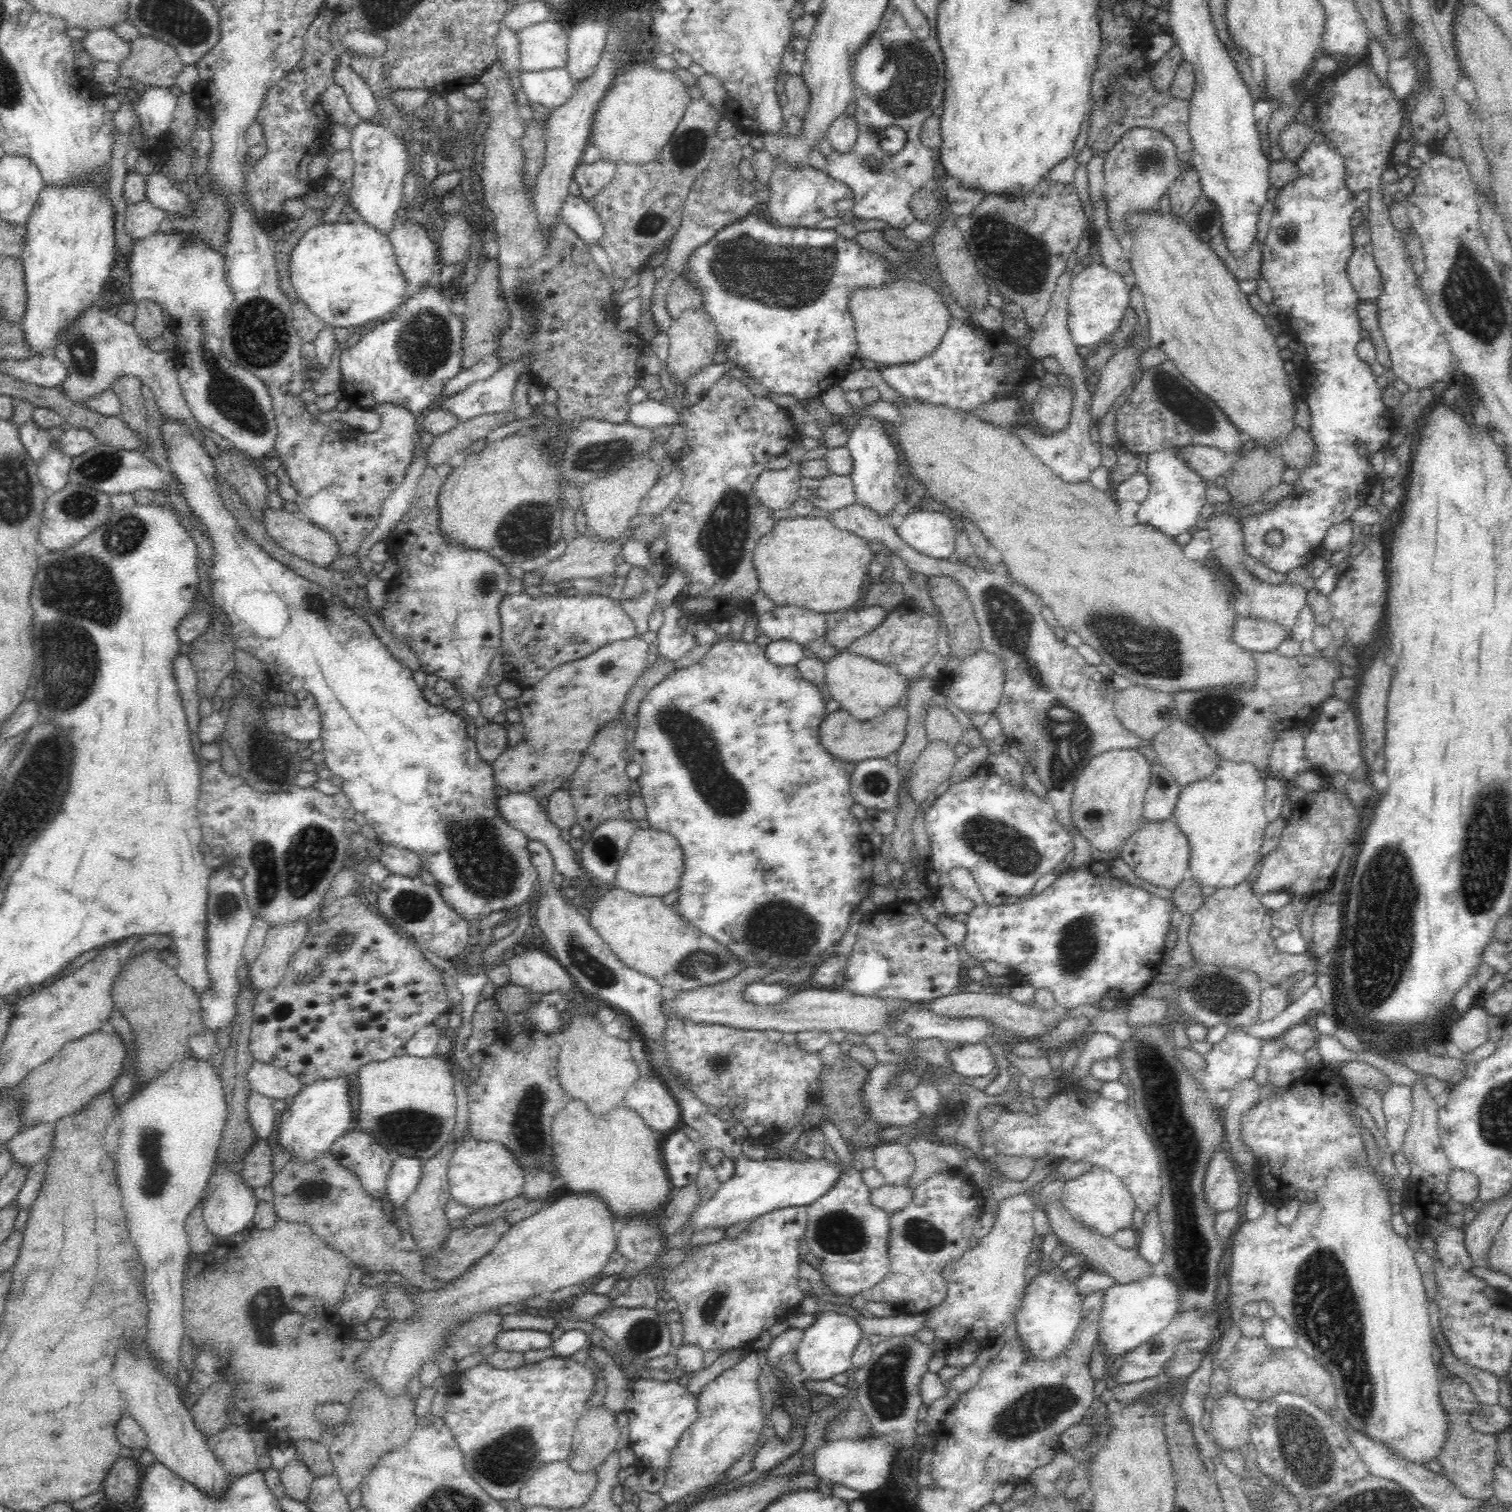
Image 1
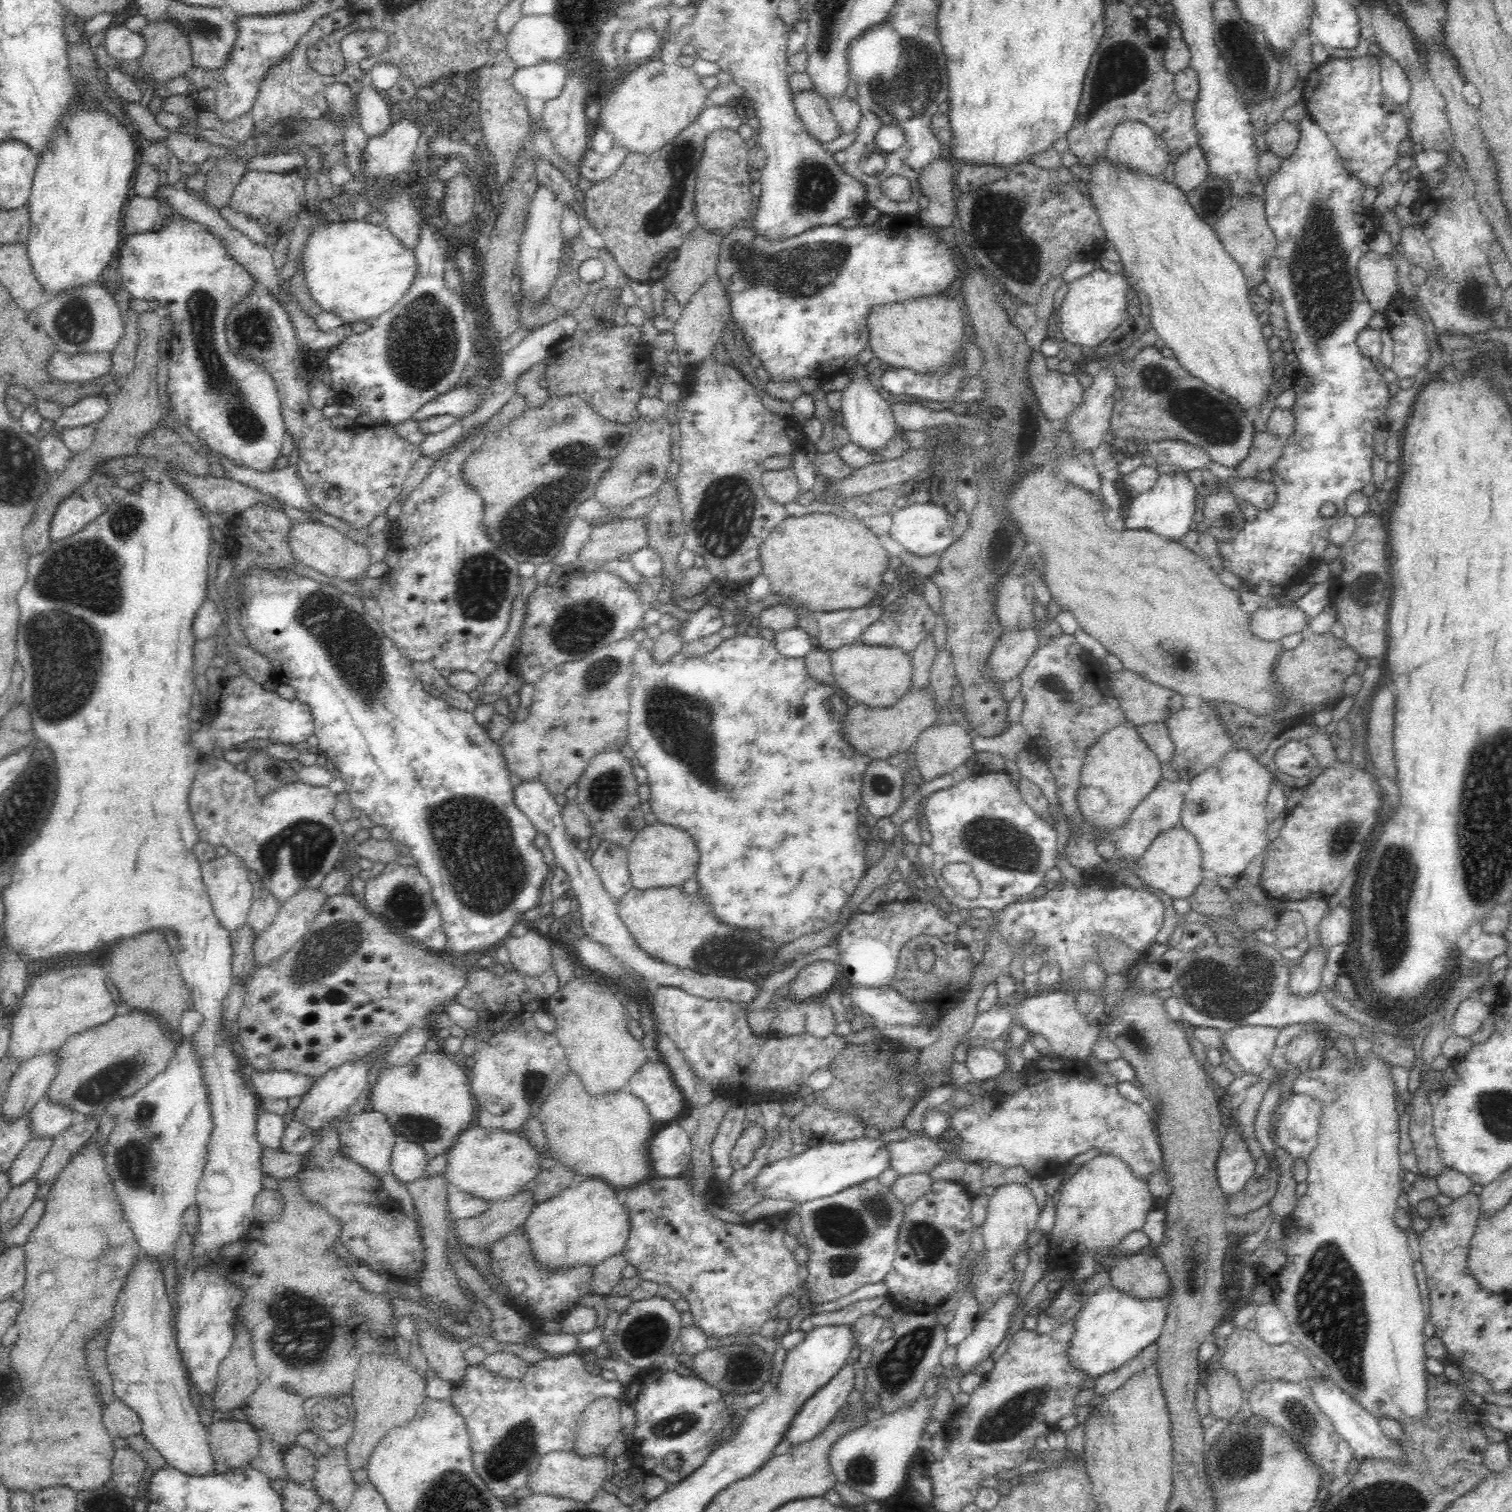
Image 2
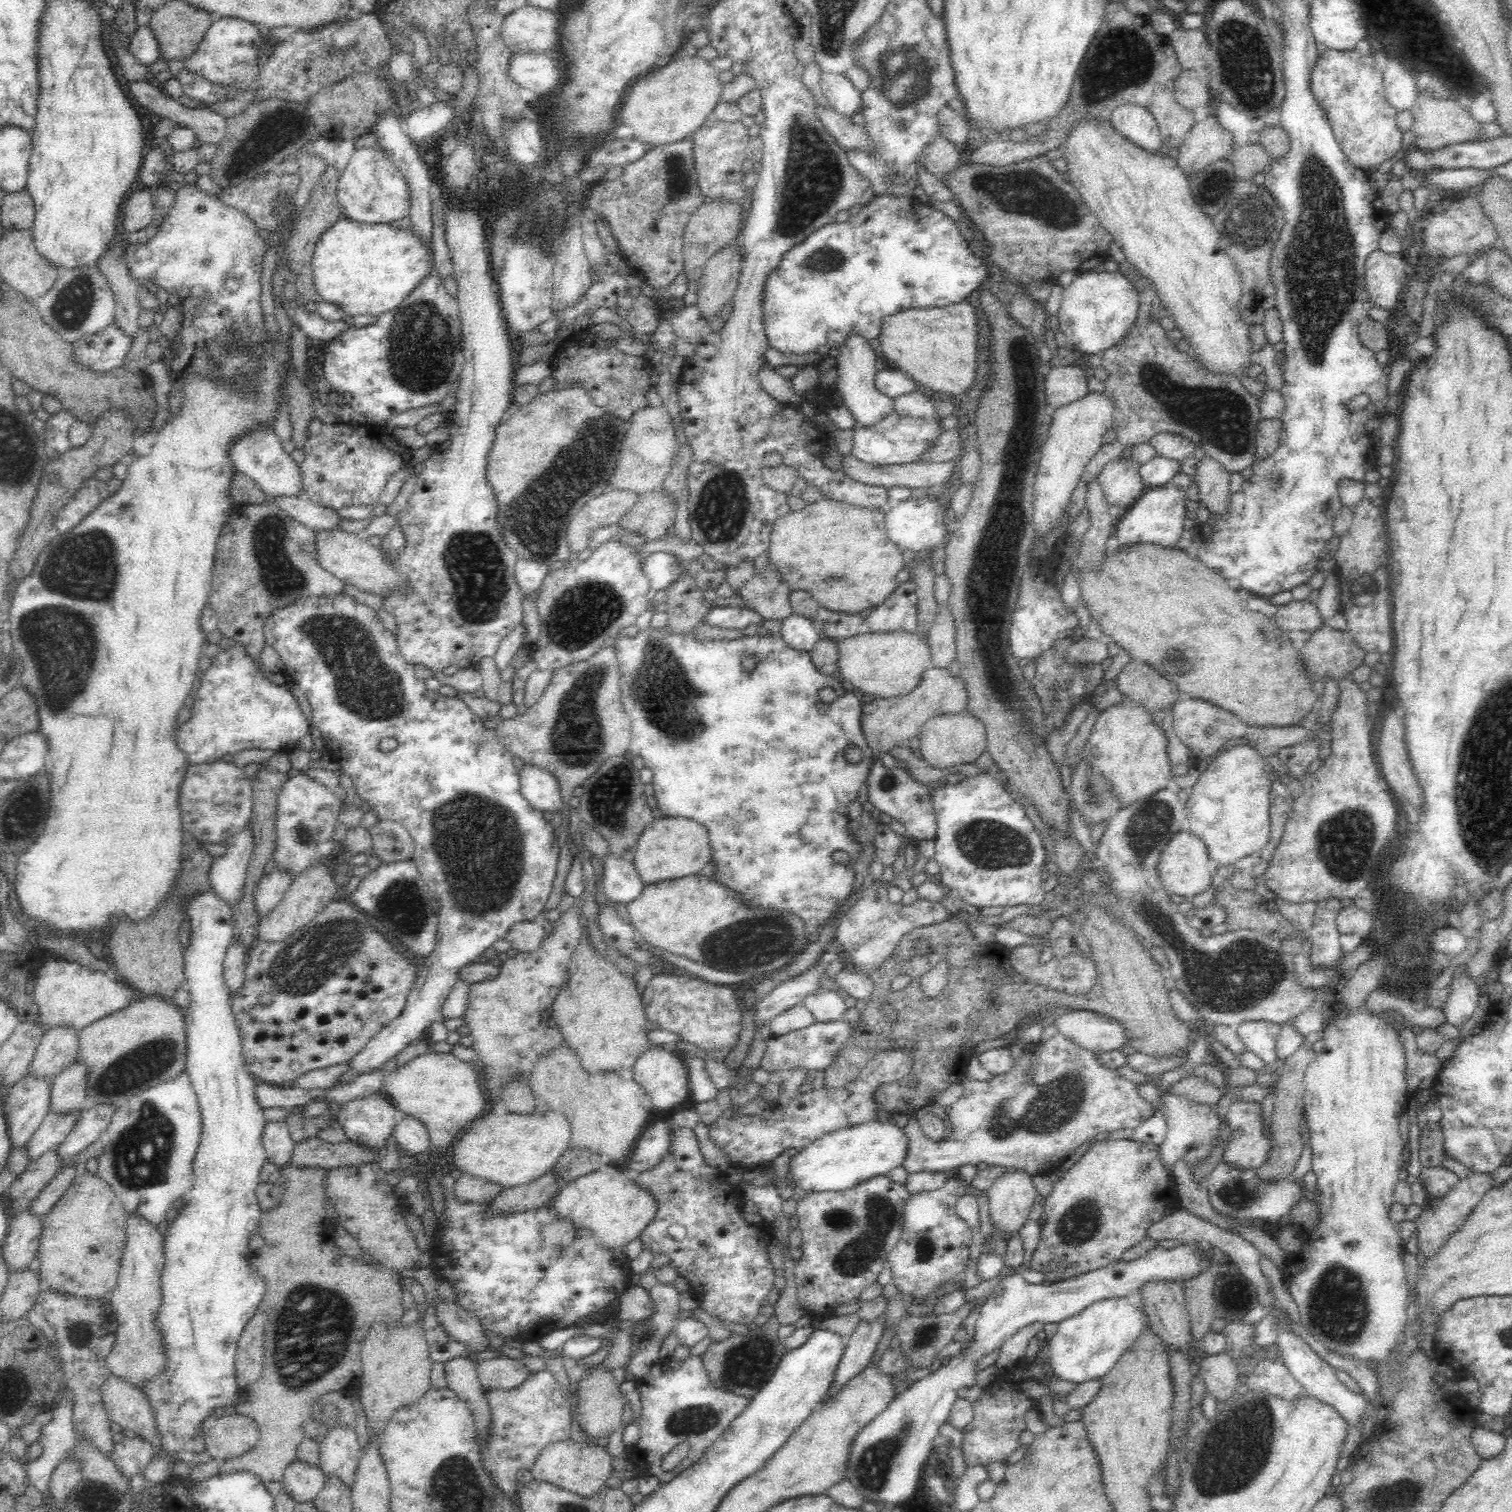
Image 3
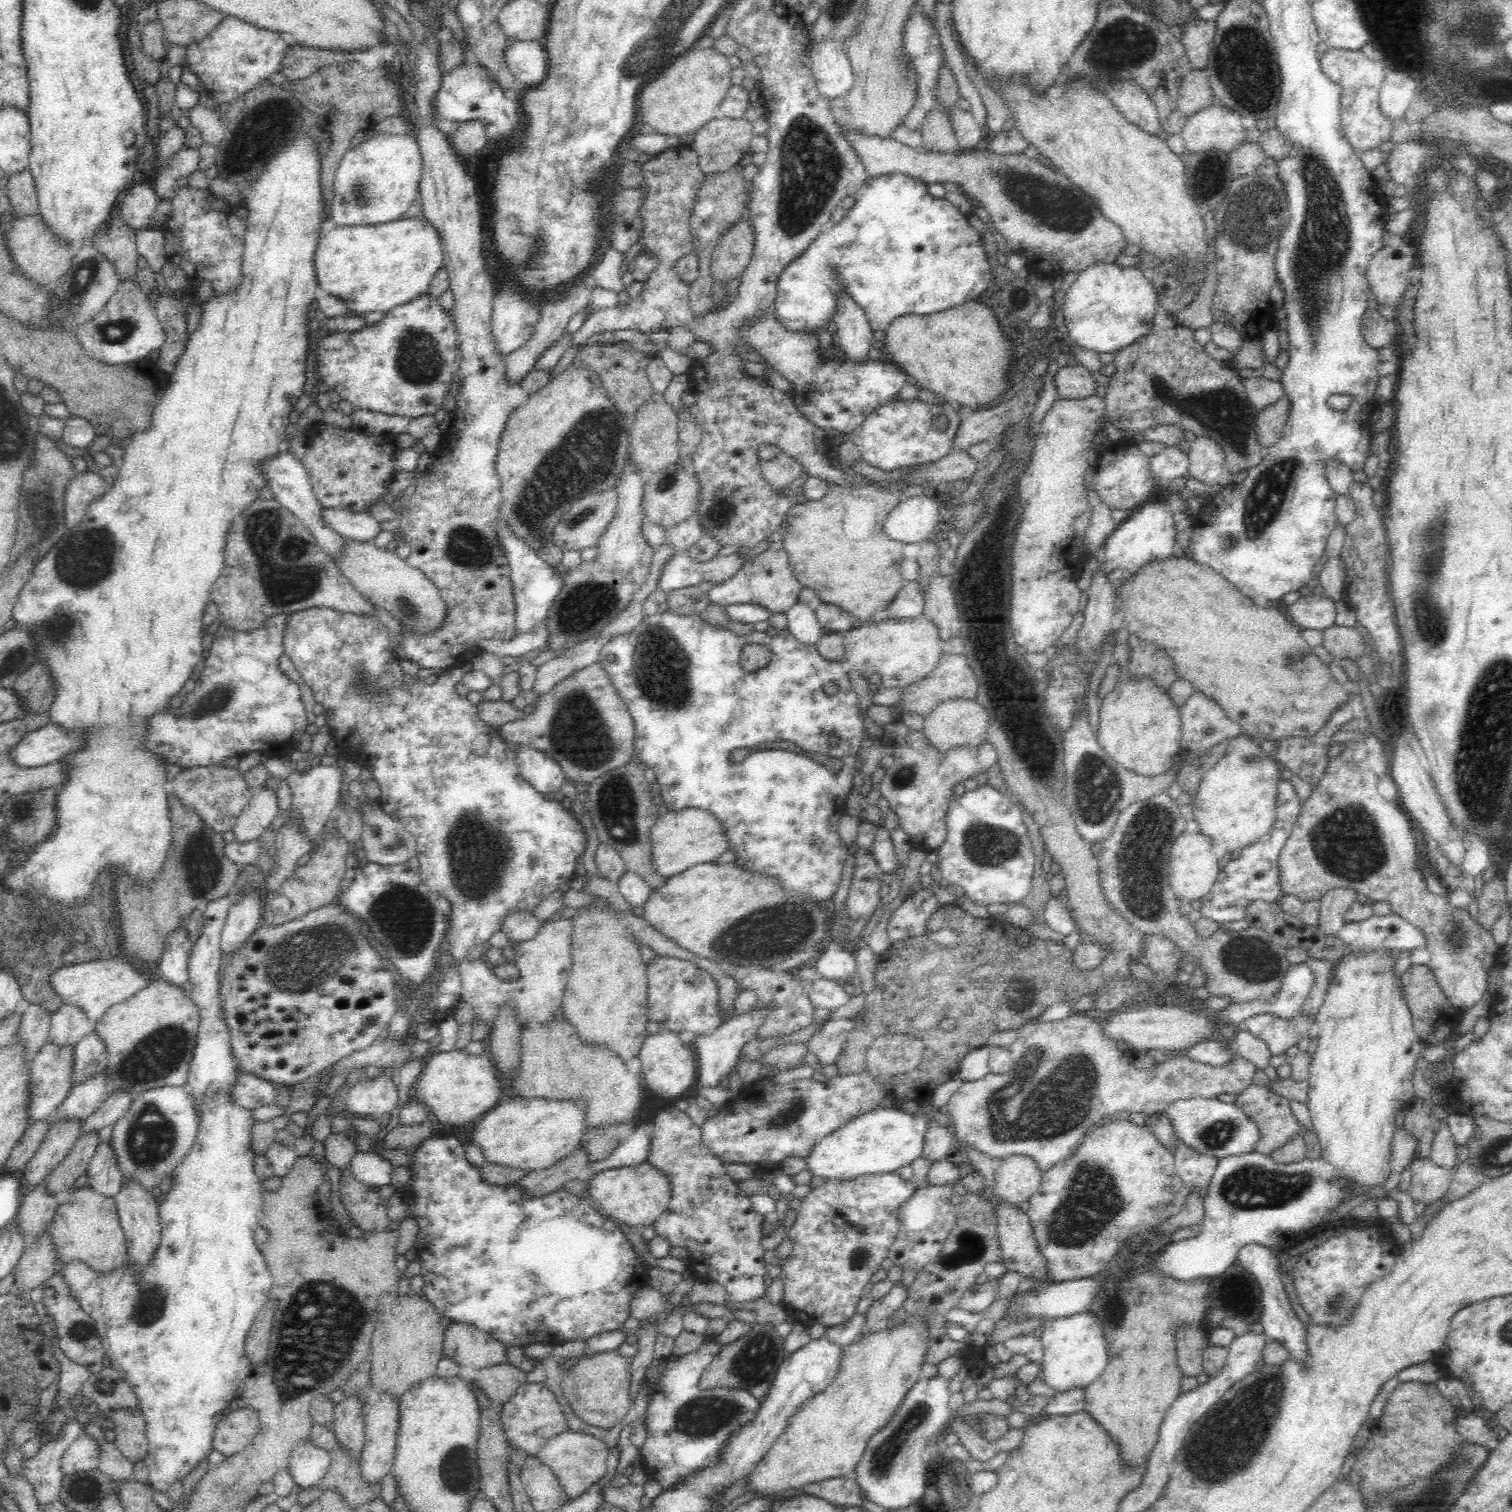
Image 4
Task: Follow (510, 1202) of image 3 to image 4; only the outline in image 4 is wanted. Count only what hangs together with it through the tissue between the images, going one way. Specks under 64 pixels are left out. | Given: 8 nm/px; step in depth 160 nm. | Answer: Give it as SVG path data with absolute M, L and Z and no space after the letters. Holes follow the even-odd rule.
M576 1148L550 1168L527 1172L514 1185L532 1197L546 1196L562 1189L567 1182L583 1179L589 1166L586 1151Z

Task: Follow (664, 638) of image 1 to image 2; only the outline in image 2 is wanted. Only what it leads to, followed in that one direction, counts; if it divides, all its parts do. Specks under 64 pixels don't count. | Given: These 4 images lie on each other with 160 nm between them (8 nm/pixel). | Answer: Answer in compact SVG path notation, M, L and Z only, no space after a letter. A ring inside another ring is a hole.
M706 601L702 608L691 613L689 620L678 628L682 644L691 643L693 640L720 631L723 621L719 612L718 606Z

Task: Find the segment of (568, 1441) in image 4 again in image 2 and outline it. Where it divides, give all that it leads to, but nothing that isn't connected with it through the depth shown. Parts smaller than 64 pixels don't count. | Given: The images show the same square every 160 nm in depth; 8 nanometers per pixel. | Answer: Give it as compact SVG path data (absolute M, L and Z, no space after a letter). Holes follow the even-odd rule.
M550 1452L542 1456L540 1465L528 1480L527 1488L531 1494L546 1494L557 1498L568 1498L588 1503L608 1479L608 1464L602 1456L583 1458L576 1452Z

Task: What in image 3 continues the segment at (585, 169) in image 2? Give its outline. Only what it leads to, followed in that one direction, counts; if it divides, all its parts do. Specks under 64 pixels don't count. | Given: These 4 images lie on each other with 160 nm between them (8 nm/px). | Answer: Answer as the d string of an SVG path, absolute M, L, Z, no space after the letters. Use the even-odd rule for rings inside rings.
M630 138L609 143L605 142L587 155L585 166L592 168L603 167L610 170L638 160L648 150L650 150L649 146L636 140L630 140Z

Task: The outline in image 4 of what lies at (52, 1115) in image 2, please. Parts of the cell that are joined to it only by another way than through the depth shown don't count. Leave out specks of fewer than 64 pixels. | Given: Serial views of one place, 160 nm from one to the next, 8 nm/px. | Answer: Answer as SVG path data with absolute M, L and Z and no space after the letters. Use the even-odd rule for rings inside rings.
M92 1031L78 1042L72 1052L72 1086L90 1080L102 1073L108 1064L106 1045Z

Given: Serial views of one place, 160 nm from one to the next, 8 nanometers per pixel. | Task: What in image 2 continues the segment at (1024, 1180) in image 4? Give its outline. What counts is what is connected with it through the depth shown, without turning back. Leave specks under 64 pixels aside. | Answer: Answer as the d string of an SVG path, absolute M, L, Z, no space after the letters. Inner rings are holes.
M1005 1184L997 1187L991 1195L987 1216L981 1224L984 1249L982 1253L976 1254L967 1275L969 1282L966 1285L966 1293L974 1295L978 1303L978 1314L984 1314L1001 1296L1009 1295L1013 1289L1016 1289L1018 1279L1013 1257L1028 1248L1026 1242L1029 1234L1037 1228L1038 1214L1040 1214L1038 1202L1026 1185Z

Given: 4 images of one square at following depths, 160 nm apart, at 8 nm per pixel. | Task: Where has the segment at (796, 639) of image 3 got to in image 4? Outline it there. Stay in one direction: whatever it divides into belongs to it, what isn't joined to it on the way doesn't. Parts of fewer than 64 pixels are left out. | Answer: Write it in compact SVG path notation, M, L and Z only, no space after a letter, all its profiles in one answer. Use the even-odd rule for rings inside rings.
M796 603L785 614L788 619L785 627L790 635L806 644L815 645L818 642L823 629L817 622L815 610L805 603Z

